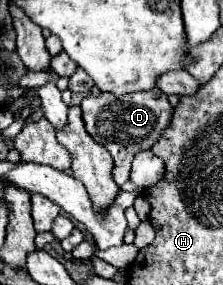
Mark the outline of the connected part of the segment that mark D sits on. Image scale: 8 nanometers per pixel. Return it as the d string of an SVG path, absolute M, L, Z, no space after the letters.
M159 88L127 94L123 98L115 98L113 94L107 94L107 92L101 92L99 96L89 94L87 98L83 98L81 108L83 108L83 120L89 134L93 136L95 142L105 146L107 152L113 156L113 164L115 164L113 180L117 186L123 186L123 182L129 180L131 160L135 158L137 152L151 148L159 140L161 132L169 126L171 114L173 114L173 108L167 96Z

